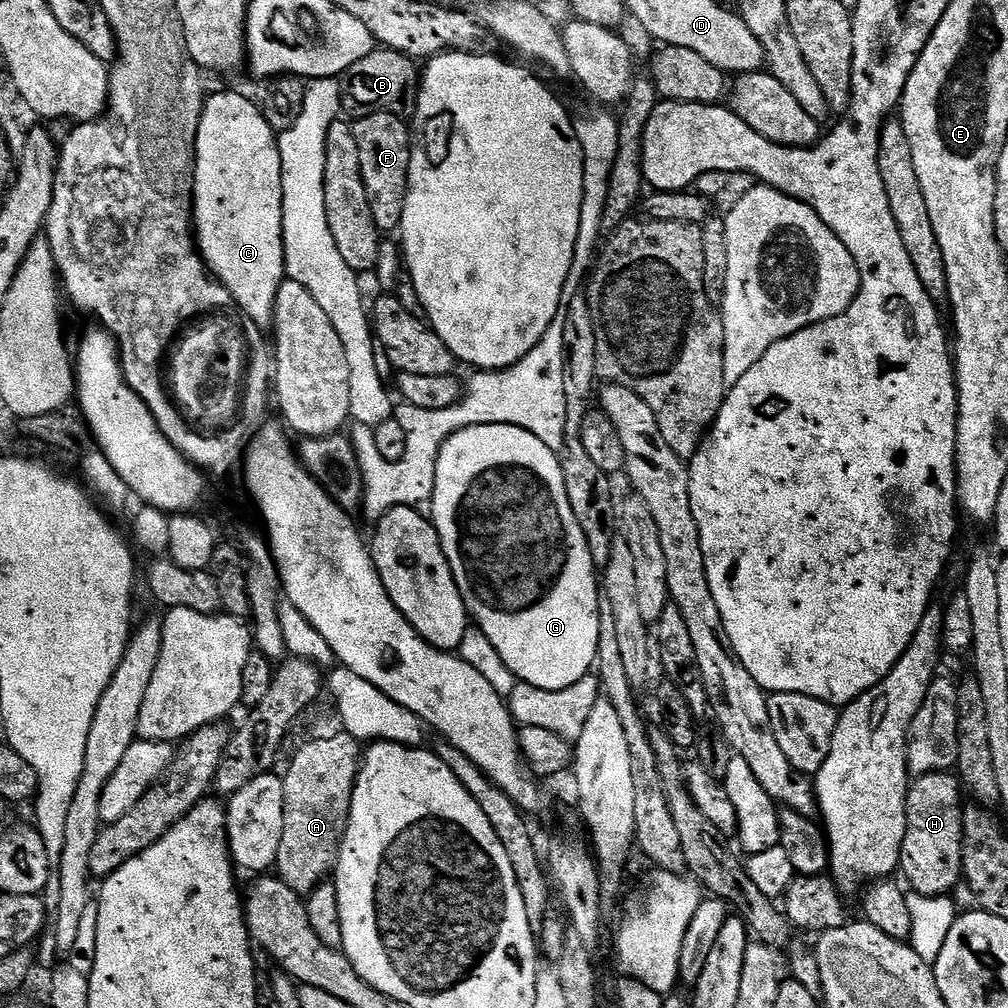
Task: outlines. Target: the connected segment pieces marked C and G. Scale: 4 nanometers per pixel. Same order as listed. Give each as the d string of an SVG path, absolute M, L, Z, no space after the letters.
M220 92L205 99L196 135L196 171L190 183L196 187L194 239L200 257L208 265L208 271L230 293L236 308L257 327L271 329L276 296L286 280L282 162L277 133L272 131L266 118L262 118L255 99L247 100L236 92Z
M490 424L457 427L449 436L436 459L436 485L430 505L430 519L436 525L436 533L442 542L442 550L450 562L450 570L454 574L454 582L462 594L464 604L468 608L469 617L475 627L494 646L502 662L513 672L517 681L538 686L542 690L562 690L566 686L574 686L583 676L593 671L598 650L598 602L602 595L598 583L598 564L591 556L582 526L570 506L567 497L566 482L562 474L562 466L555 451L546 446L534 434L512 424Z

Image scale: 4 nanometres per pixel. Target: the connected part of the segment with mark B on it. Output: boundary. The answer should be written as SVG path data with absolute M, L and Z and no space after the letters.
M381 47L371 52L362 62L354 62L339 77L340 107L349 117L359 118L389 112L401 118L411 118L416 115L416 100L420 96L421 69L416 69L417 61L391 48Z

